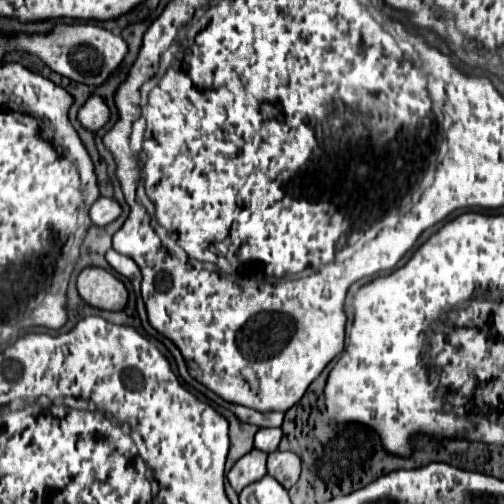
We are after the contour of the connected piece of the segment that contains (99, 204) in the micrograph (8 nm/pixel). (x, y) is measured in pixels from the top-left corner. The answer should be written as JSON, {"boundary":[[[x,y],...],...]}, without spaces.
{"boundary":[[[99,198],[93,206],[91,206],[91,220],[95,226],[107,226],[113,220],[117,220],[121,216],[123,208],[119,206],[117,200],[111,198]]]}

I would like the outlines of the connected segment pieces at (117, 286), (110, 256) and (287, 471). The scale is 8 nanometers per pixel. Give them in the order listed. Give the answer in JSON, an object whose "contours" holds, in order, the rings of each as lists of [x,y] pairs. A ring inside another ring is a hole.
{"contours":[[[[85,268],[77,278],[77,290],[81,298],[99,310],[117,312],[127,306],[127,288],[125,284],[103,268]]],[[[115,250],[107,252],[107,262],[111,264],[111,268],[117,274],[125,276],[133,284],[133,290],[139,296],[139,284],[141,284],[141,270],[139,270],[139,266],[131,258],[127,258],[127,256],[123,256],[123,254],[115,252]]],[[[271,452],[267,458],[267,474],[289,490],[299,480],[301,458],[293,452]]]]}

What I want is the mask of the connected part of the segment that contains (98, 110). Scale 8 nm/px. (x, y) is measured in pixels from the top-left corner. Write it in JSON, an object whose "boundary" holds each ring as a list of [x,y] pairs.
{"boundary":[[[93,94],[79,110],[79,122],[91,132],[97,132],[99,128],[103,128],[109,122],[109,118],[111,118],[111,110],[99,94]]]}

